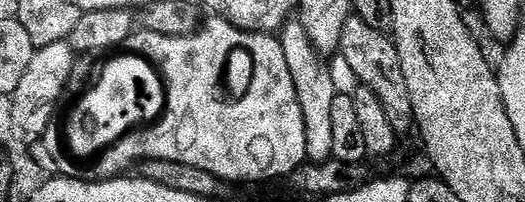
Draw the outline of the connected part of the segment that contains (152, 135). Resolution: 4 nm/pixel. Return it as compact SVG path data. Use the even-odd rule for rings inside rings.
M208 16L202 22L198 33L190 33L184 37L170 37L169 35L157 35L156 33L148 33L146 31L136 31L131 34L131 38L127 40L125 49L122 54L126 61L143 61L143 65L147 65L147 81L143 81L143 89L135 89L135 101L139 101L139 105L143 105L143 109L155 109L155 117L151 117L151 121L147 121L146 131L137 131L127 139L123 145L116 146L115 150L106 154L98 168L88 170L87 177L90 181L110 181L118 178L131 164L153 159L169 159L173 163L189 163L189 167L201 167L203 171L211 172L217 177L222 177L230 183L238 183L237 181L271 181L275 177L275 172L280 175L286 174L297 165L304 164L307 161L307 148L305 147L305 119L301 119L301 103L297 103L297 87L293 87L293 75L289 75L289 63L285 63L285 51L281 51L281 43L278 36L269 33L250 33L244 29L233 27L233 23L229 23L224 17ZM251 57L251 61L259 70L251 69L247 73L247 77L243 77L238 81L235 78L235 69L239 69L243 65L243 60ZM251 81L255 85L259 85L263 81L263 105L259 105L259 93L255 89L251 89Z

